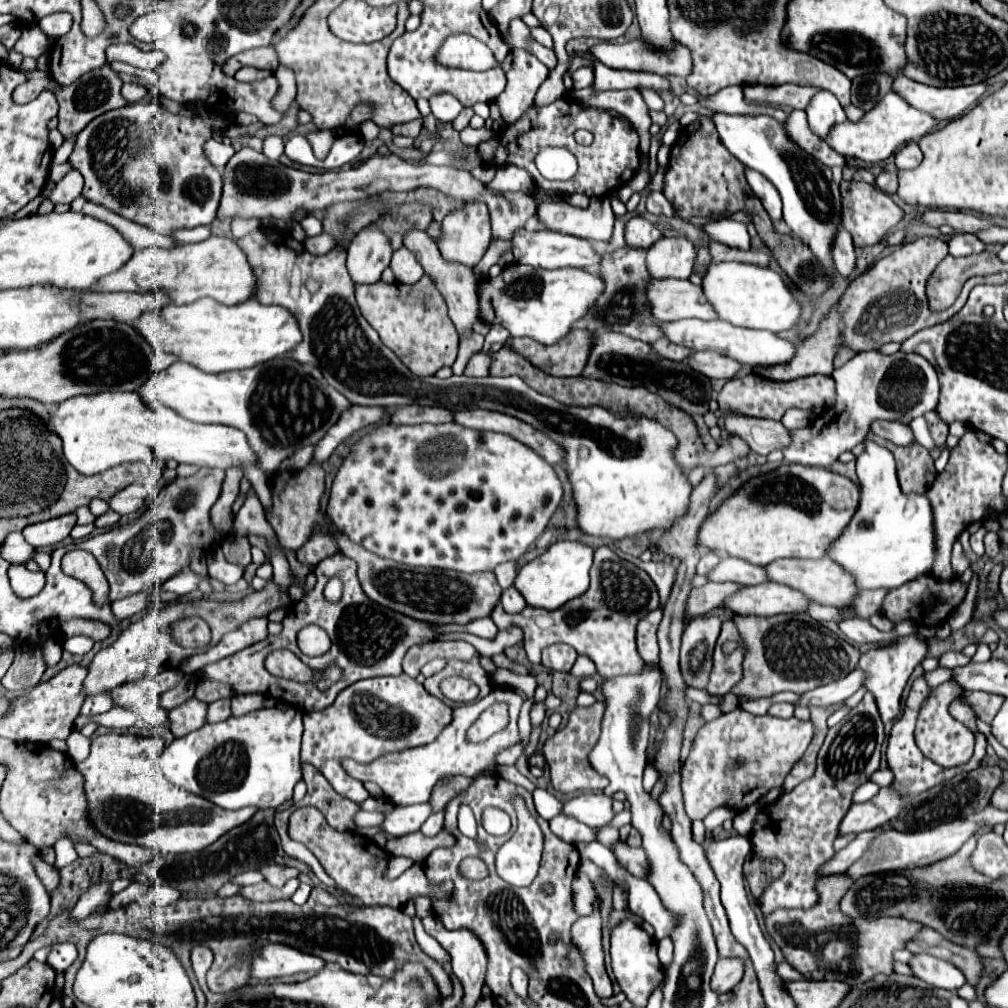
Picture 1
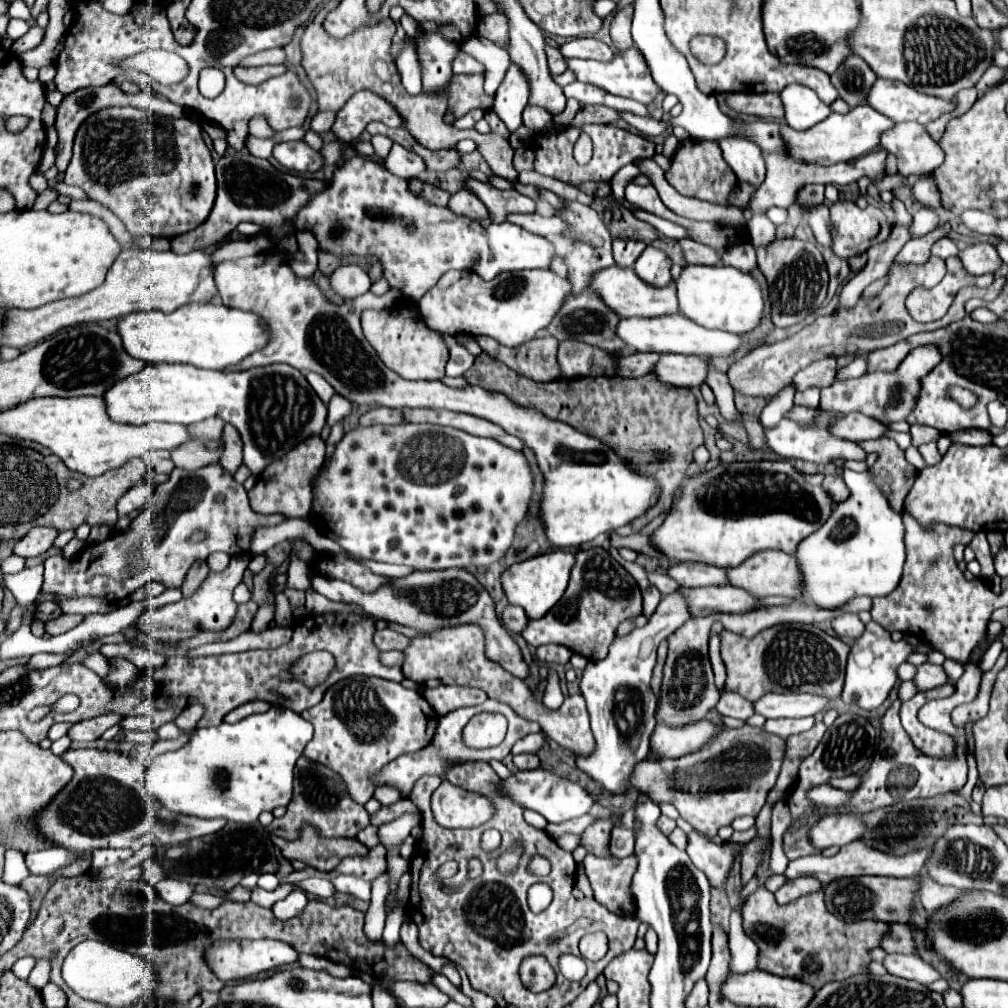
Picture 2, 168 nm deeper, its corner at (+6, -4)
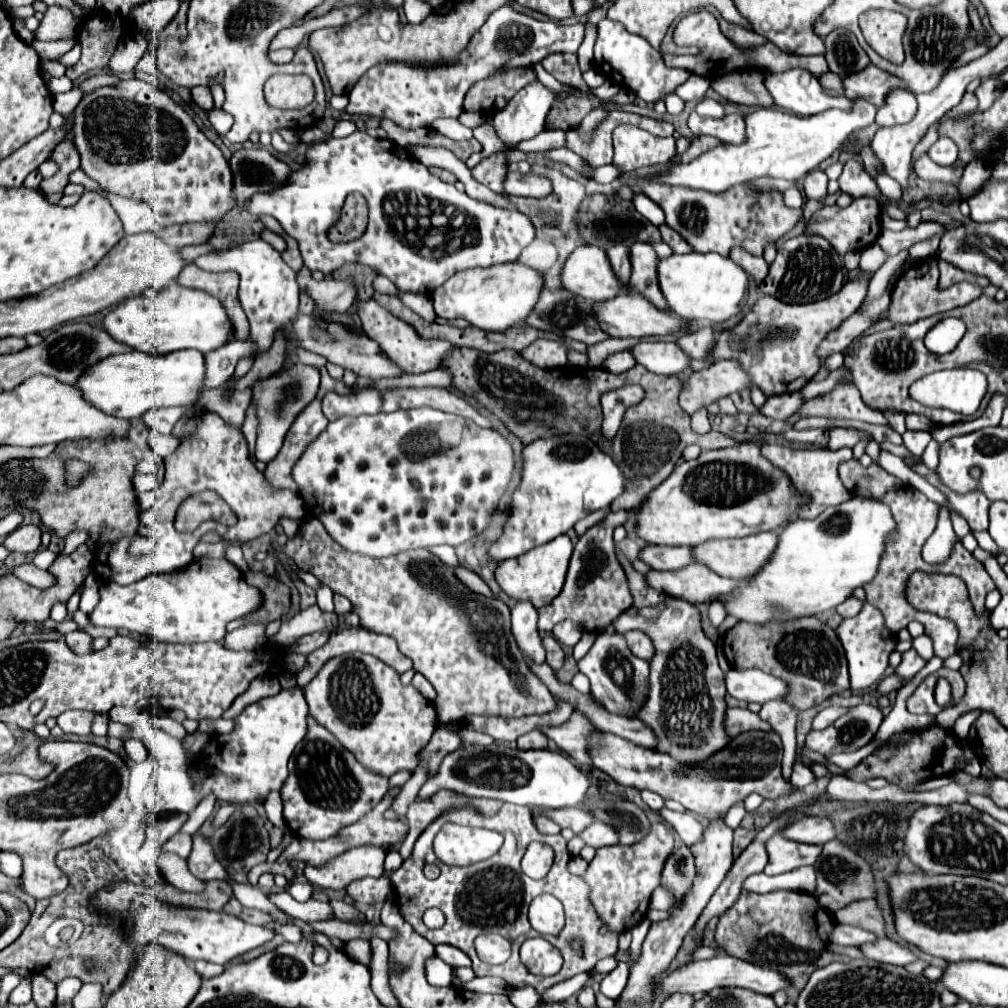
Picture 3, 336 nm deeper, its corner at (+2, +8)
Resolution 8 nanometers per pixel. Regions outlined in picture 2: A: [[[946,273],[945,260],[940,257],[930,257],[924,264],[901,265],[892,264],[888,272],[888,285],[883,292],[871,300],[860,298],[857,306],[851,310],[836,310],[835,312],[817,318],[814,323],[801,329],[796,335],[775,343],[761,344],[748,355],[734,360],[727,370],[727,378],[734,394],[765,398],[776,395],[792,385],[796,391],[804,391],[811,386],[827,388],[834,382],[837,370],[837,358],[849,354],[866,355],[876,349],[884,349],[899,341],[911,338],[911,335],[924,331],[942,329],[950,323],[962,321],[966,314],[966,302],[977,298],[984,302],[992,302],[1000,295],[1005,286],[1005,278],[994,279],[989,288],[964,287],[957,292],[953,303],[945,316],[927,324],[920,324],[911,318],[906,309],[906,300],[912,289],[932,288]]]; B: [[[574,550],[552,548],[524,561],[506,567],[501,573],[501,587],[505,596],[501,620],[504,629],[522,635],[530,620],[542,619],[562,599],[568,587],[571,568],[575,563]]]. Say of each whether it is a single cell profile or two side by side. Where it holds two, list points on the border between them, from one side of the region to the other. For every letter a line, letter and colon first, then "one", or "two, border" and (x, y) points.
A: two, border (837, 357), (831, 354), (813, 360), (792, 377), (792, 384)
B: two, border (507, 604), (519, 606), (529, 620)

